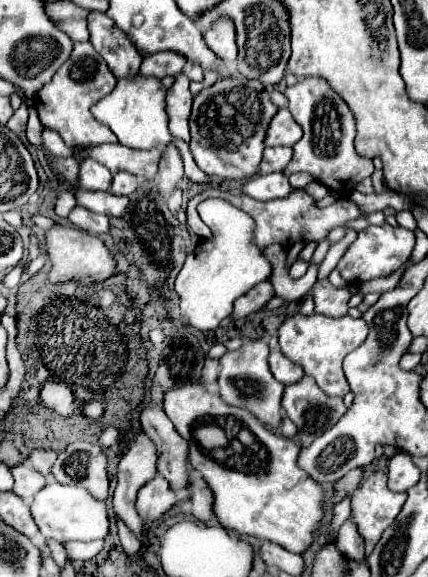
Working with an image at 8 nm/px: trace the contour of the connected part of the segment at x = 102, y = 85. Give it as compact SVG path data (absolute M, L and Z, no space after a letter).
M76 42L70 58L58 68L52 82L36 94L36 112L40 124L48 130L58 132L70 148L118 142L116 134L102 122L98 122L90 112L90 106L98 102L98 98L104 98L106 94L110 94L110 90L114 90L114 82L114 74L110 72L104 58L94 50L94 46L90 42Z

